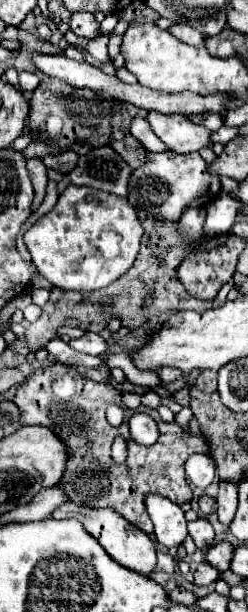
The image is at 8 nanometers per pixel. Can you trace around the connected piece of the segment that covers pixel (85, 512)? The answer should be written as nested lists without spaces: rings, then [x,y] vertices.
[[[67,502],[67,504],[63,504],[63,508],[57,508],[51,516],[53,518],[77,518],[79,522],[85,524],[87,532],[91,532],[91,536],[95,536],[99,540],[99,544],[109,552],[109,556],[113,556],[113,560],[117,560],[119,564],[123,564],[143,576],[151,576],[151,572],[157,564],[157,554],[155,554],[155,546],[153,546],[151,538],[145,532],[141,532],[139,528],[135,528],[129,520],[125,520],[117,510],[91,508],[91,506]]]

